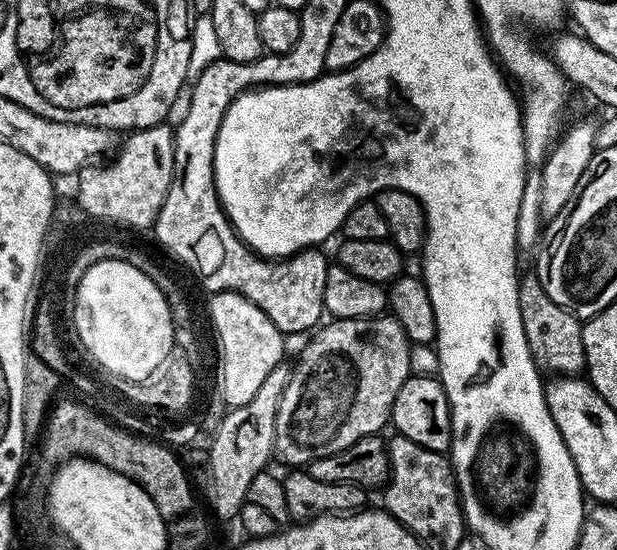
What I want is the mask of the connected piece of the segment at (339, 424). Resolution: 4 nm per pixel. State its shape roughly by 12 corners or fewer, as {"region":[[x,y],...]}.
{"region":[[392,314],[333,320],[292,365],[276,459],[378,435],[411,374]]}

